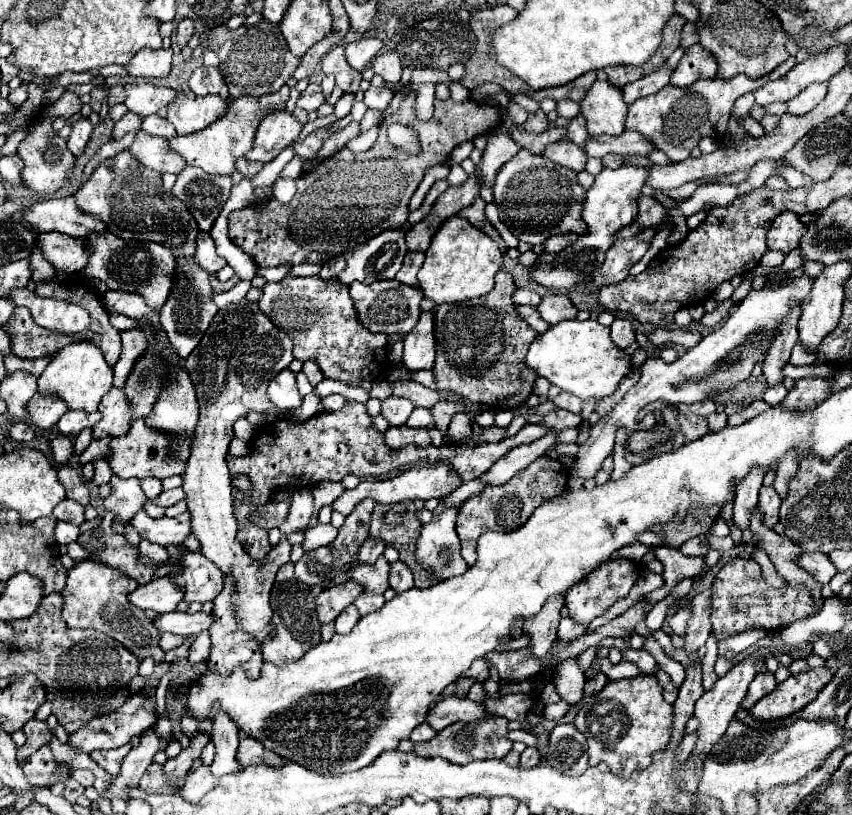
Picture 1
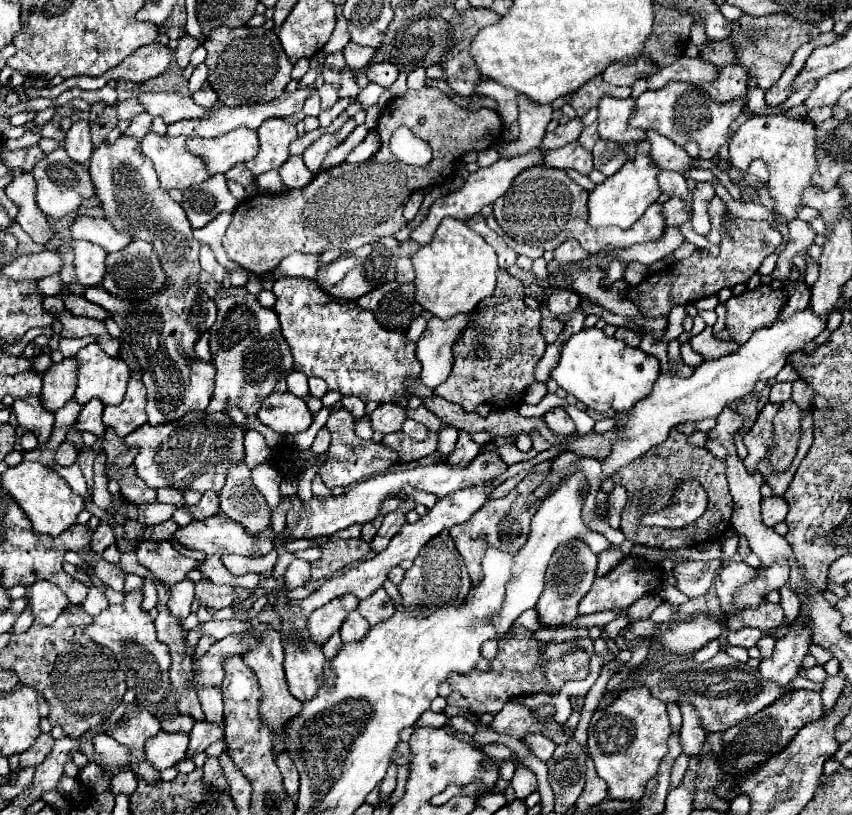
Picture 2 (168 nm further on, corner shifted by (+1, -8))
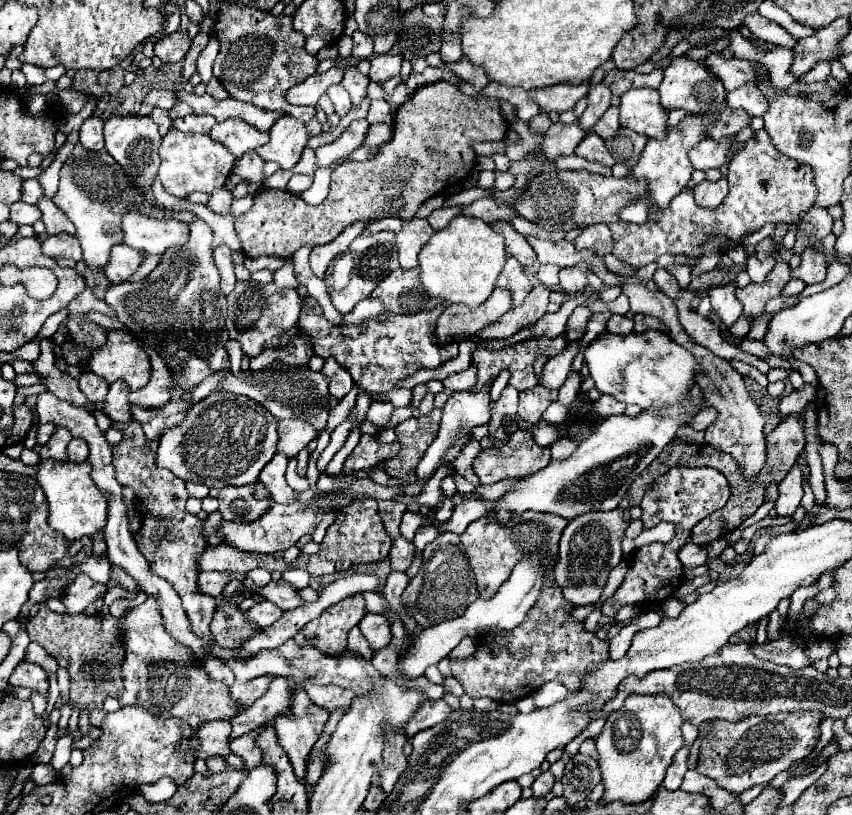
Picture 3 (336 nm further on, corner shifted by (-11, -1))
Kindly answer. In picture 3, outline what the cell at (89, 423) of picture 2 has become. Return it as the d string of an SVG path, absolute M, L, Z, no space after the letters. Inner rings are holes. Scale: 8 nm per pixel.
M114 382L108 390L108 396L104 400L104 414L114 422L114 424L126 424L130 422L130 404L128 404L128 386L124 382Z

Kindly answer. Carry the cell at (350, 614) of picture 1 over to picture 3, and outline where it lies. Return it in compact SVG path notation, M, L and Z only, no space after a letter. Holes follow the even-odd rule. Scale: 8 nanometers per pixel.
M368 612L358 626L360 626L360 630L362 630L362 634L368 640L368 644L370 644L372 650L384 648L392 640L390 624L388 624L388 618L386 616L378 616L378 614L370 614Z

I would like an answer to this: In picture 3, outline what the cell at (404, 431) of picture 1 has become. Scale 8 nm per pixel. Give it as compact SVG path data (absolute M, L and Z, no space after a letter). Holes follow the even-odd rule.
M434 408L432 414L408 418L394 428L396 440L400 442L402 450L396 458L384 462L382 468L386 470L386 474L390 474L392 478L400 478L404 484L416 482L416 466L428 450L428 444L432 444L432 440L436 438L440 418L442 410Z

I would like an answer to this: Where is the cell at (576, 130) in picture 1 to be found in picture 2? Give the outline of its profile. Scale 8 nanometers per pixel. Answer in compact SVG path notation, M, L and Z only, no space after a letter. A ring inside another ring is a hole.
M592 123L592 125L584 127L584 131L582 131L580 139L578 139L586 149L592 149L594 143L598 141L598 131L596 131L596 127L598 127L598 123Z

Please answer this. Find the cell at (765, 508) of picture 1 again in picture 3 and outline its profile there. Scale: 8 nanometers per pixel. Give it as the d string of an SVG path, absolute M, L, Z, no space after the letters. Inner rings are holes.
M794 466L788 472L788 476L780 482L778 490L780 490L780 496L776 500L774 510L778 512L778 516L792 516L804 494L802 492L802 472L798 466Z

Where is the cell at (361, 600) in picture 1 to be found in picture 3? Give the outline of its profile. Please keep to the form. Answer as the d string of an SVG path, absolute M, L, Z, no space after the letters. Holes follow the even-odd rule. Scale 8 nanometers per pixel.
M390 572L388 580L382 588L382 596L390 604L392 612L398 614L398 618L404 622L404 628L408 632L414 632L418 628L418 624L416 624L416 620L412 620L412 616L408 616L408 610L402 604L402 592L406 586L408 586L408 576L404 572Z

